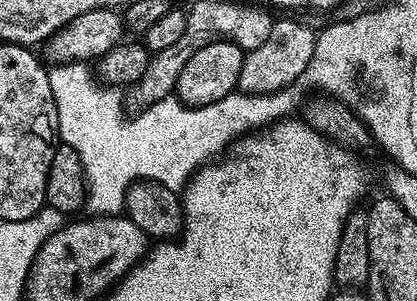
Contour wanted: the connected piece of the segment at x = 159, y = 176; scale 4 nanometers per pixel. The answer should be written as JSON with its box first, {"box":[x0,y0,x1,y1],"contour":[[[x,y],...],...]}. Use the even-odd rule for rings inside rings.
{"box":[49,63,256,214],"contour":[[[83,63],[52,68],[49,83],[57,103],[59,141],[81,155],[83,169],[87,172],[92,214],[122,214],[127,189],[138,179],[159,181],[170,189],[182,190],[200,165],[210,162],[232,141],[256,128],[256,98],[238,91],[200,109],[192,109],[170,96],[150,104],[137,121],[123,125],[118,103],[106,97],[102,88],[95,89],[92,70],[90,73],[87,69],[90,68]]]}

